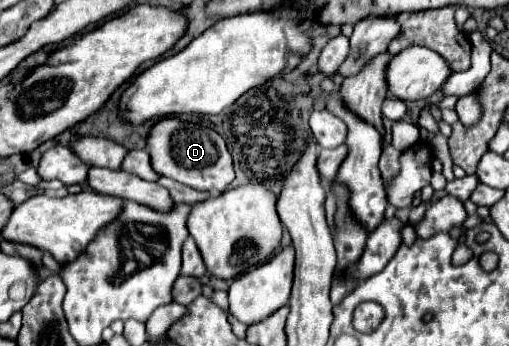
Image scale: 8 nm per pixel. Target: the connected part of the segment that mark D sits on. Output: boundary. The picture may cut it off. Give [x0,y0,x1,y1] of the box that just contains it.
[147,119,235,193]

